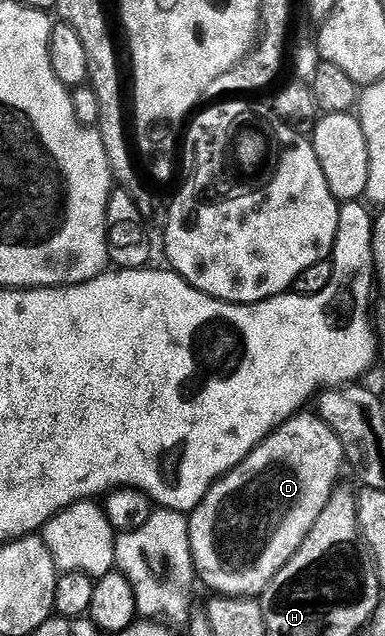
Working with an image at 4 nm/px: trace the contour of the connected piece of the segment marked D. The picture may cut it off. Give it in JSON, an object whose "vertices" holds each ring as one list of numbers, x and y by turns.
{"vertices":[[303,411,289,417,279,429,275,429,273,433,268,434,233,471,227,473,225,477,219,477,211,485,210,490,206,493,206,498,194,508,193,513,189,514,194,572,200,578,201,584,203,581,208,588,214,589,210,591,223,597,249,597,254,599,264,592,270,580,288,563,288,559,292,559,292,555,296,555,300,543,304,543,304,539,308,535,308,531,312,531,316,519,320,519,320,511,324,511,324,507,328,507,330,497,339,488,338,476,341,475,342,469,344,470,345,460,346,453,342,450,342,444,336,435,336,431,332,431,332,427,328,427,328,423,324,423,317,412]]}

